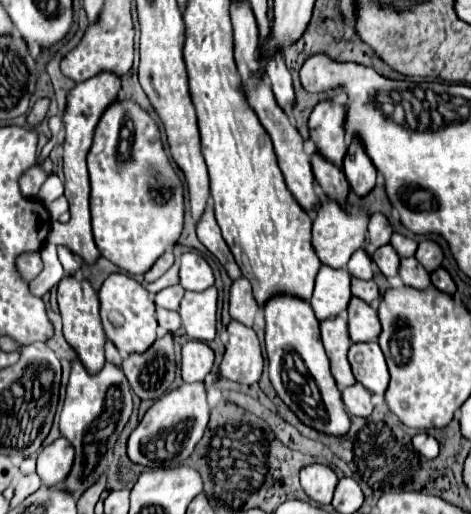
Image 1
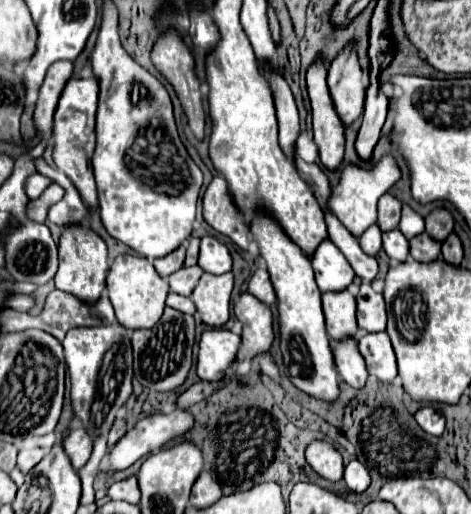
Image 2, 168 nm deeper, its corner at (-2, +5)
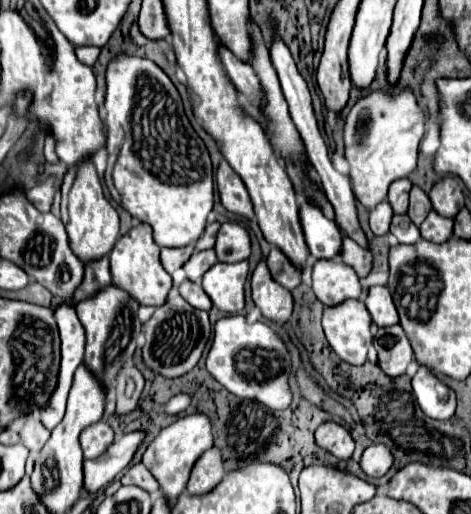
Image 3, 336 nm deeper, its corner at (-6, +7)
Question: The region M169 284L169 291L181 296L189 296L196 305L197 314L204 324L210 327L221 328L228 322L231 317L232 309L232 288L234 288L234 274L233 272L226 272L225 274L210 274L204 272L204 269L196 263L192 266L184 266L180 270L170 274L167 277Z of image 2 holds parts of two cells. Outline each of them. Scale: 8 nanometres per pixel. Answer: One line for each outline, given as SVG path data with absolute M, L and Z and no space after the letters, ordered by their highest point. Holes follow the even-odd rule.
M198 263L192 266L185 265L167 277L169 291L175 292L175 294L181 294L181 296L191 297L192 291L197 286L202 274L204 274L204 269Z
M204 272L192 291L191 299L196 305L197 314L204 324L221 328L231 317L233 272L210 274Z

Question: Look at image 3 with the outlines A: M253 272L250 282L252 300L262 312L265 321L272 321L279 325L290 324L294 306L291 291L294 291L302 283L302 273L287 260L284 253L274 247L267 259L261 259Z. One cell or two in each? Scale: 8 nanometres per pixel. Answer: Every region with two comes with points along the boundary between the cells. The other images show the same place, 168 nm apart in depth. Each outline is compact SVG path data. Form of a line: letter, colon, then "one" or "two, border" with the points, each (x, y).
A: two, border (265, 259), (268, 273), (285, 289), (290, 291)

